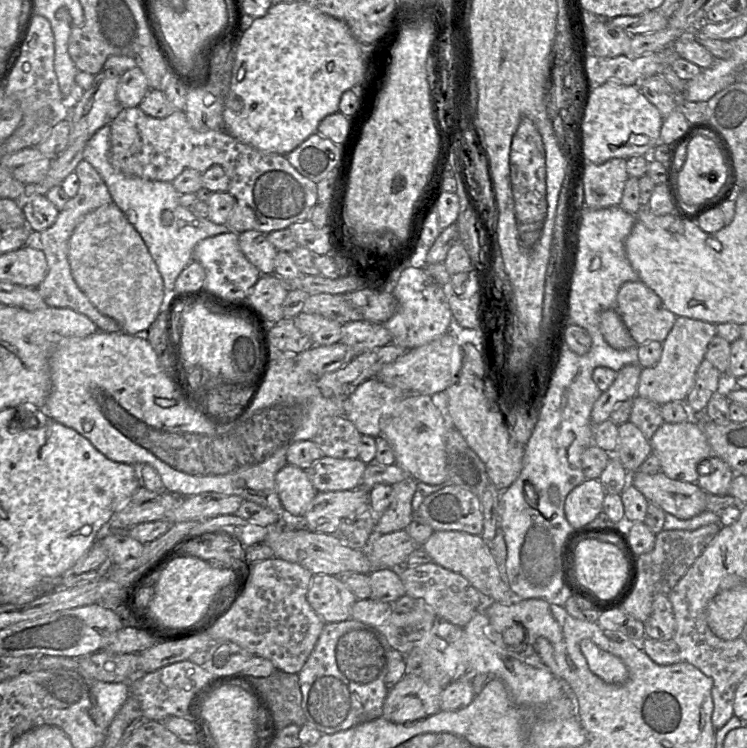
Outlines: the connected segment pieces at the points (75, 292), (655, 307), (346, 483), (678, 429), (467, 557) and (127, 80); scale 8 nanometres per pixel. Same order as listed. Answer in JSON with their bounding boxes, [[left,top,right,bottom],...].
[[31,160,122,333],[616,280,677,345],[306,456,366,492],[650,419,712,483],[422,531,520,605],[117,66,149,108]]

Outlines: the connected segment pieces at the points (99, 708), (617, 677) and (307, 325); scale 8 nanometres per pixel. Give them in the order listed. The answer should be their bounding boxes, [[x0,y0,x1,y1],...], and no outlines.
[[90,680,130,731],[579,639,628,684],[293,312,342,346]]

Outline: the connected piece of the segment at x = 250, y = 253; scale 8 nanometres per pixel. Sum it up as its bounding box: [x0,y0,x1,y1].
[238,230,278,275]

